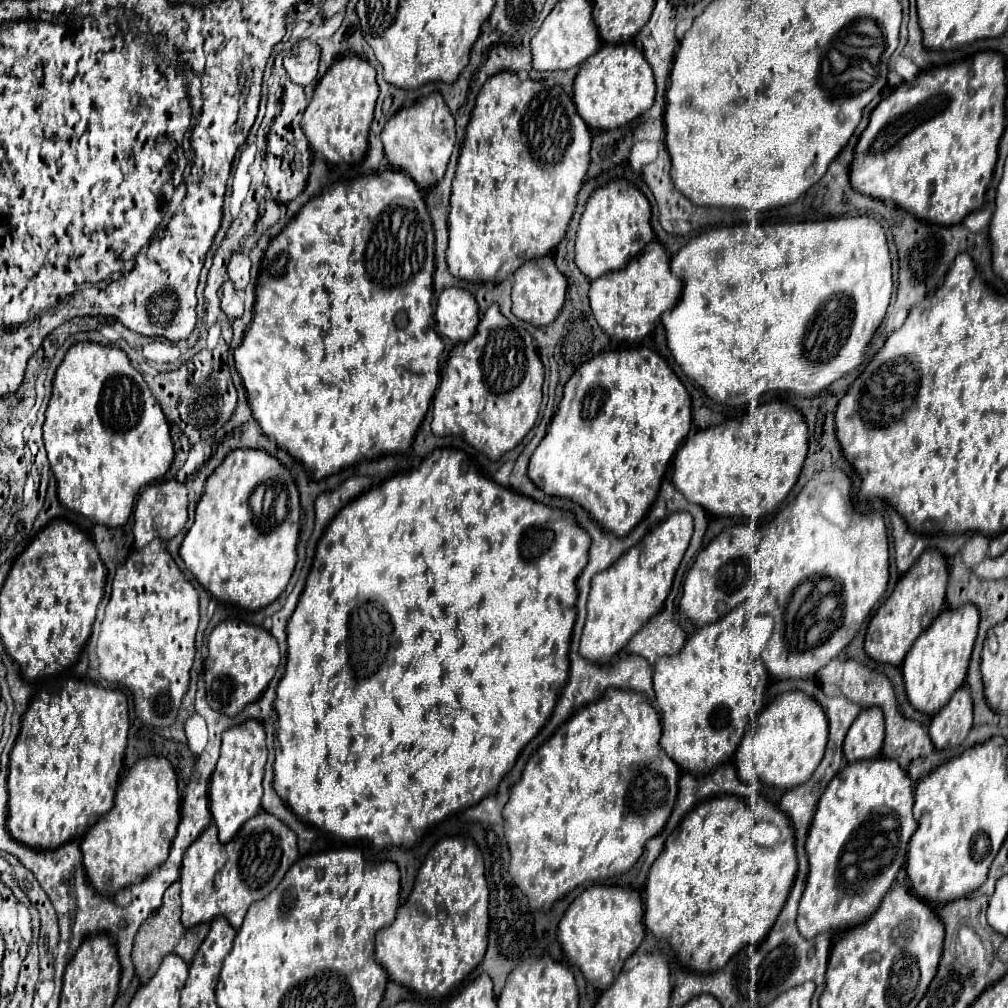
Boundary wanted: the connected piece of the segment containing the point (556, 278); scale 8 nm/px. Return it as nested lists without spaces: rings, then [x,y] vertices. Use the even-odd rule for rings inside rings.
[[[543,256],[537,260],[529,260],[525,262],[517,272],[515,272],[515,284],[513,284],[513,314],[519,320],[525,320],[533,326],[547,326],[549,322],[553,322],[563,304],[565,304],[565,296],[567,296],[567,278],[557,270],[557,266],[553,266],[553,258],[551,256]]]

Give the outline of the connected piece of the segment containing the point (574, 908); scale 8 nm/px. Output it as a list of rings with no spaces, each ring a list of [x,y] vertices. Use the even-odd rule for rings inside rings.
[[[591,886],[567,908],[559,922],[557,936],[567,958],[583,972],[593,988],[605,990],[621,972],[625,958],[629,958],[645,938],[641,894],[621,886]]]

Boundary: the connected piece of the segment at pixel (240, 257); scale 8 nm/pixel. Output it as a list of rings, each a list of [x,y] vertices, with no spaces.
[[[241,252],[233,254],[233,258],[229,260],[229,278],[239,292],[245,290],[245,286],[249,284],[249,270],[251,270],[251,260]]]

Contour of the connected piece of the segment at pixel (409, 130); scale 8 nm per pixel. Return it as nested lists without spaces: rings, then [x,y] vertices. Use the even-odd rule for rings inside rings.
[[[433,92],[413,106],[401,108],[393,118],[389,118],[381,132],[381,140],[389,164],[397,170],[407,172],[417,182],[417,186],[427,190],[433,188],[447,170],[455,144],[455,120],[443,96],[439,92]]]

